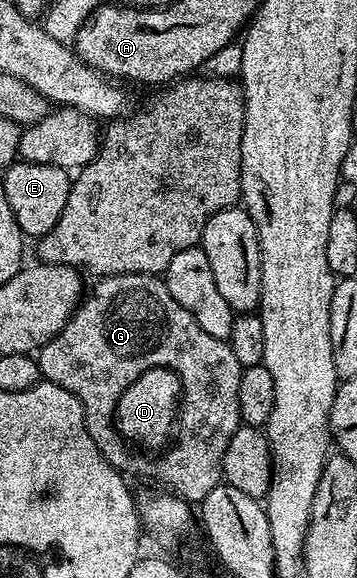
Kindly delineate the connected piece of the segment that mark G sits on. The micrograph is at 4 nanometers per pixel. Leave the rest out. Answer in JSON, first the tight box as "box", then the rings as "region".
{"box":[35,275,243,505],"region":[[[106,275],[98,278],[97,283],[93,287],[93,292],[86,294],[82,298],[78,308],[69,316],[67,325],[61,332],[51,341],[47,341],[36,352],[35,358],[41,377],[44,382],[54,383],[63,389],[67,389],[71,393],[75,393],[75,397],[79,397],[79,401],[85,407],[85,422],[89,424],[89,432],[95,440],[100,440],[101,430],[105,426],[114,422],[114,415],[117,411],[117,402],[119,402],[121,394],[127,389],[132,382],[152,367],[167,367],[178,375],[181,382],[181,396],[179,402],[179,414],[176,416],[175,438],[168,444],[167,450],[162,454],[161,460],[153,459],[148,463],[145,459],[132,459],[129,455],[112,455],[108,456],[109,464],[117,468],[122,475],[132,477],[138,475],[141,479],[154,479],[157,483],[162,483],[162,488],[168,489],[178,499],[185,500],[190,505],[199,505],[203,501],[203,497],[207,497],[207,493],[211,493],[211,489],[220,487],[223,482],[221,470],[223,469],[223,453],[227,449],[227,441],[231,441],[231,437],[237,432],[237,428],[242,426],[241,414],[239,413],[239,377],[243,368],[239,365],[239,361],[235,361],[235,353],[231,353],[231,345],[228,341],[219,337],[211,337],[211,333],[203,333],[203,329],[199,329],[199,321],[195,321],[195,317],[191,317],[191,313],[187,313],[187,309],[183,309],[183,305],[179,305],[179,301],[175,301],[175,297],[171,297],[171,293],[167,293],[167,285],[164,278],[155,275]]]}

